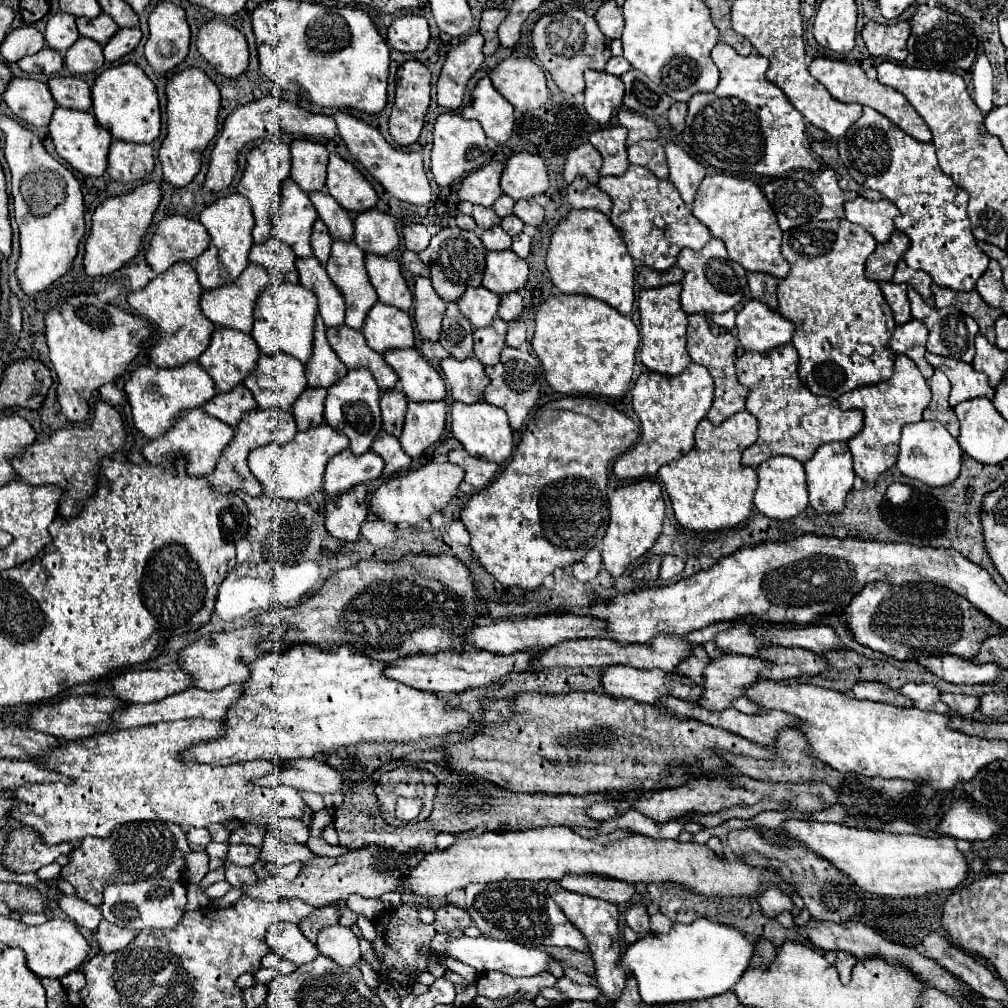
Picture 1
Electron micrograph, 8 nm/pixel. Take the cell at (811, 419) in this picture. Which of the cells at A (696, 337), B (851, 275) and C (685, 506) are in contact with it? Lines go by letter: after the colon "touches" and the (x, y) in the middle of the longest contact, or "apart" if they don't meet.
A: touches (739, 381)
B: touches (802, 382)
C: touches (752, 442)

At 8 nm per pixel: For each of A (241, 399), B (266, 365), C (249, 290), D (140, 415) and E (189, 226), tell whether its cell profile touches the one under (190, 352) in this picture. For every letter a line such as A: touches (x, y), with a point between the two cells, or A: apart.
A: apart
B: apart
C: touches (203, 313)
D: touches (172, 367)
E: touches (171, 266)

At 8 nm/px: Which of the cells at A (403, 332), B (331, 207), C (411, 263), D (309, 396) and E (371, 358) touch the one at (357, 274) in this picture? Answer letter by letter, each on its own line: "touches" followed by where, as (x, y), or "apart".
A: touches (368, 312)
B: touches (342, 240)
C: apart
D: apart
E: touches (352, 328)

